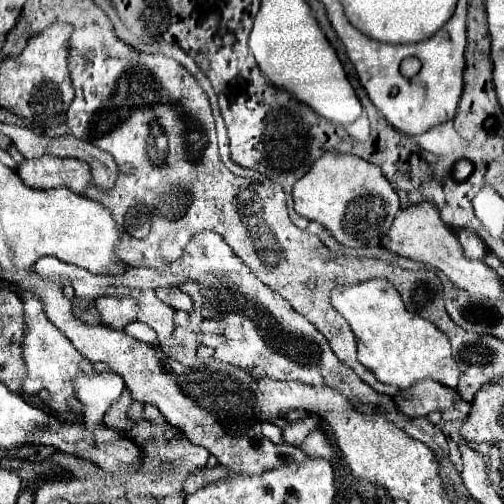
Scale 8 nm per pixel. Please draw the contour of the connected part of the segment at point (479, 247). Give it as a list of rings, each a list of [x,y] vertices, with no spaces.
[[[458,229],[456,235],[458,235],[458,241],[462,243],[462,249],[464,249],[466,257],[470,257],[470,259],[484,259],[488,249],[486,249],[484,241],[476,233],[472,233],[470,229]]]

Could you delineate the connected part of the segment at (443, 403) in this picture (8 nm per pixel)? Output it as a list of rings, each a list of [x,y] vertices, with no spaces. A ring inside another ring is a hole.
[[[418,381],[414,387],[406,391],[398,391],[394,395],[394,401],[406,417],[418,417],[428,415],[430,411],[446,411],[454,407],[456,391],[450,387],[444,387],[438,381]]]

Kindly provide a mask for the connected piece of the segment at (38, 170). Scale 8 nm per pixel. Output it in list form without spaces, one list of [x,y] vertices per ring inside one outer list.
[[[44,155],[40,159],[24,161],[16,173],[20,179],[34,189],[54,189],[68,187],[74,193],[84,193],[90,185],[90,165],[82,159],[72,157],[52,157]]]

